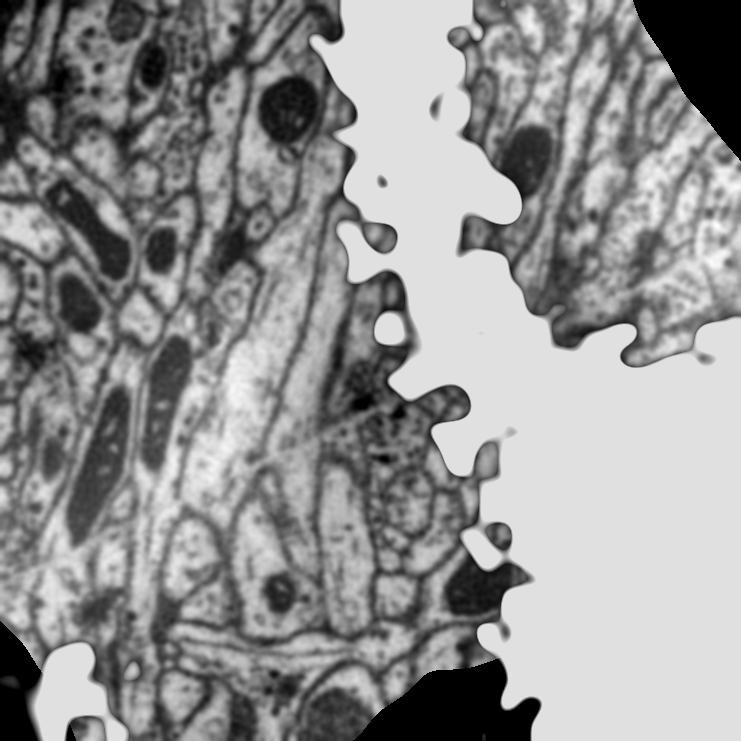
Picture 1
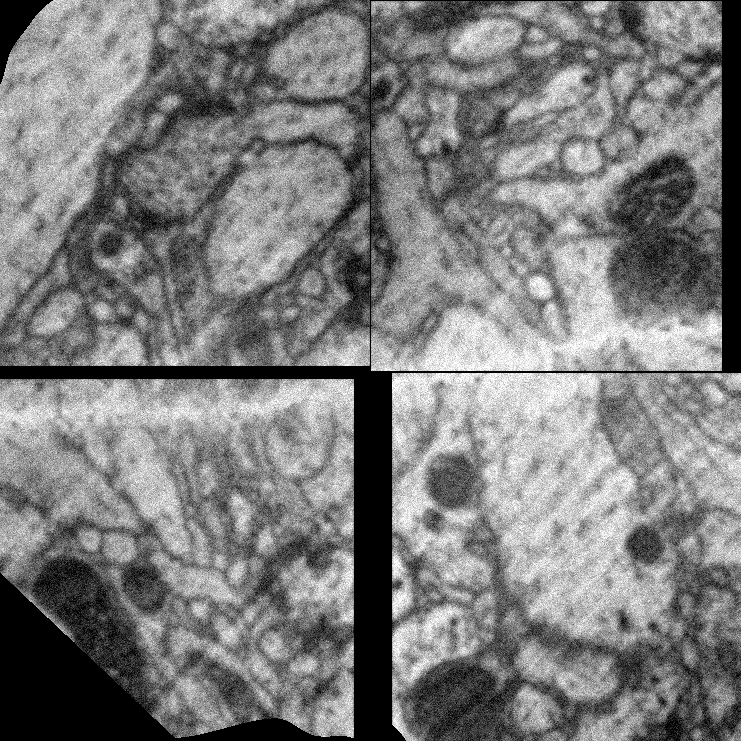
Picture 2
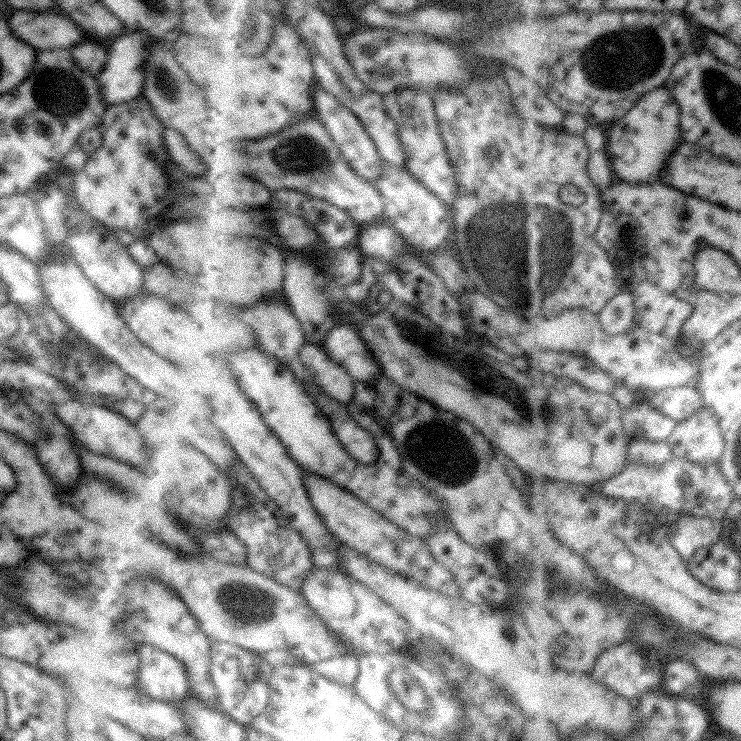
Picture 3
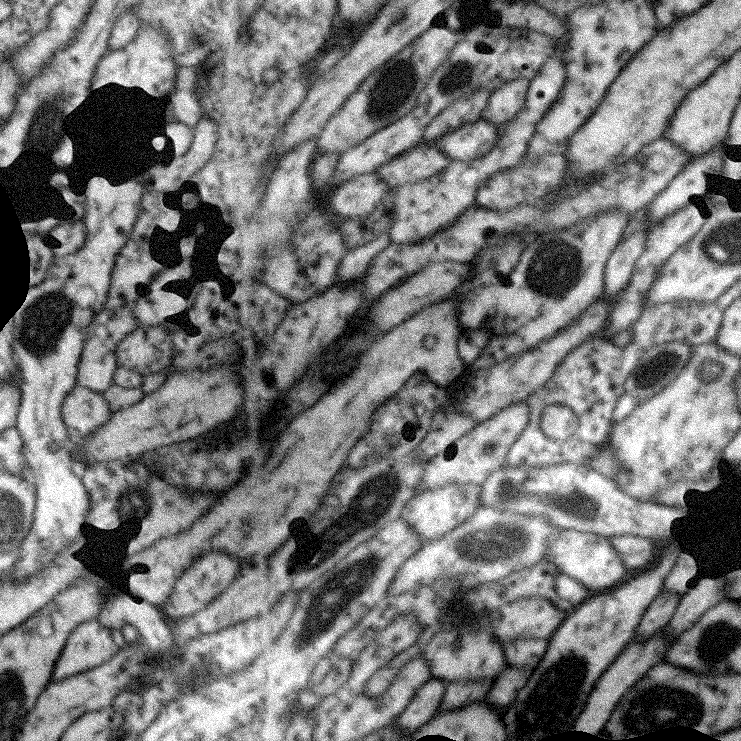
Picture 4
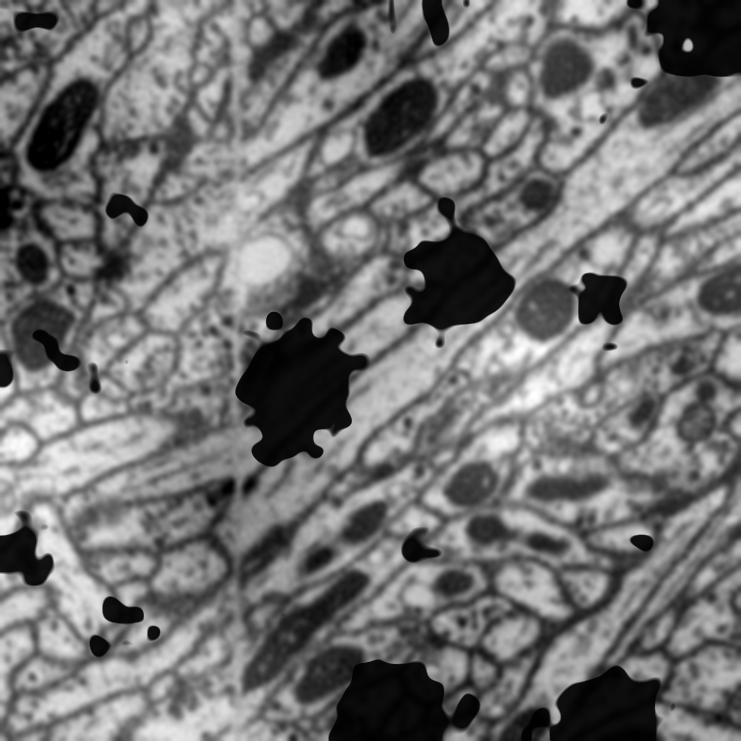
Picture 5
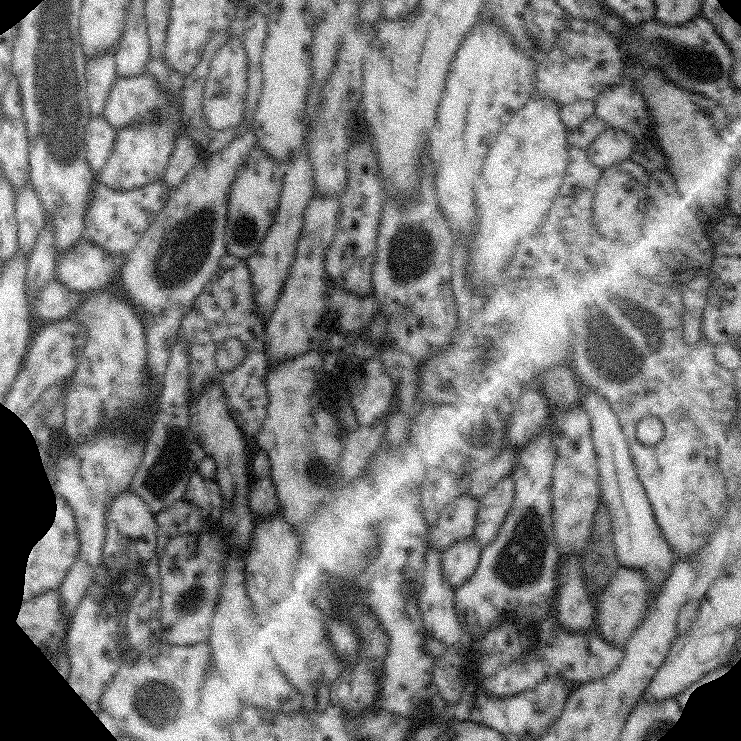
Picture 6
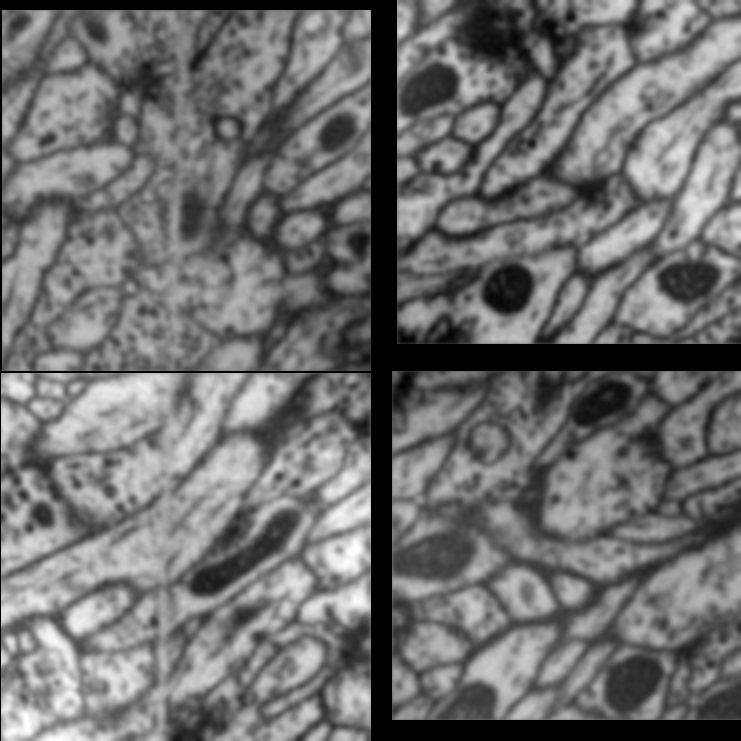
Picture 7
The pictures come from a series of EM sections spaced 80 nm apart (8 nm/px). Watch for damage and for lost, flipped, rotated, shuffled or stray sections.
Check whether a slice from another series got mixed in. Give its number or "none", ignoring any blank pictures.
2

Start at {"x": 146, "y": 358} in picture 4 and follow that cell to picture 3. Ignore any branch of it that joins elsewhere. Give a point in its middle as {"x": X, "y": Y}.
{"x": 680, "y": 404}

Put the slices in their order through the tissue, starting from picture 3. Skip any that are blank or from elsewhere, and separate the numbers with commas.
3, 6, 7, 4, 1, 5

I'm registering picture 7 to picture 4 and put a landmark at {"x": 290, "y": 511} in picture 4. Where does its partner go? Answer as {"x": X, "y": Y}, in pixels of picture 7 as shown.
{"x": 197, "y": 535}

